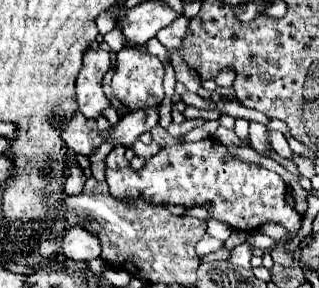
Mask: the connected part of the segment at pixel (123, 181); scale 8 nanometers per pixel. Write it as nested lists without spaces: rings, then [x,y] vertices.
[[[205,138],[199,142],[185,142],[185,144],[175,144],[175,146],[167,146],[161,148],[153,158],[149,158],[145,162],[145,166],[139,172],[133,172],[129,166],[129,160],[125,158],[125,146],[115,146],[107,158],[105,158],[105,176],[107,176],[107,184],[109,184],[109,192],[113,194],[113,198],[121,200],[123,204],[135,206],[137,200],[145,200],[149,204],[155,206],[167,206],[167,204],[175,204],[175,206],[205,206],[209,216],[215,220],[221,220],[225,224],[229,224],[235,230],[241,232],[255,232],[259,230],[259,226],[265,224],[281,224],[288,232],[286,240],[277,241],[276,246],[270,251],[270,255],[275,264],[281,264],[285,268],[293,268],[293,254],[287,253],[285,244],[289,244],[294,238],[295,234],[301,228],[301,216],[285,202],[285,182],[281,180],[279,174],[265,170],[261,166],[255,164],[245,164],[241,160],[229,160],[225,162],[225,146],[219,144],[215,138]]]

